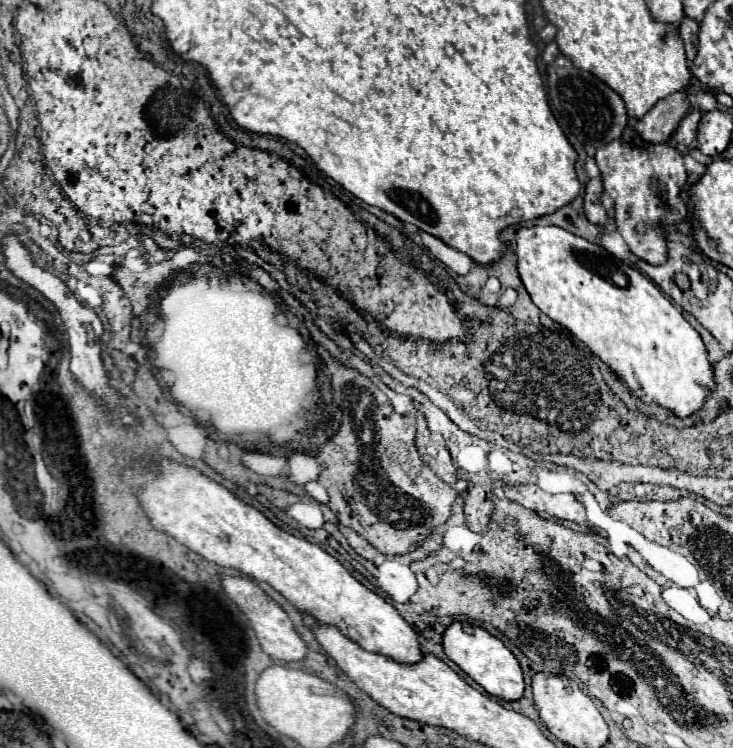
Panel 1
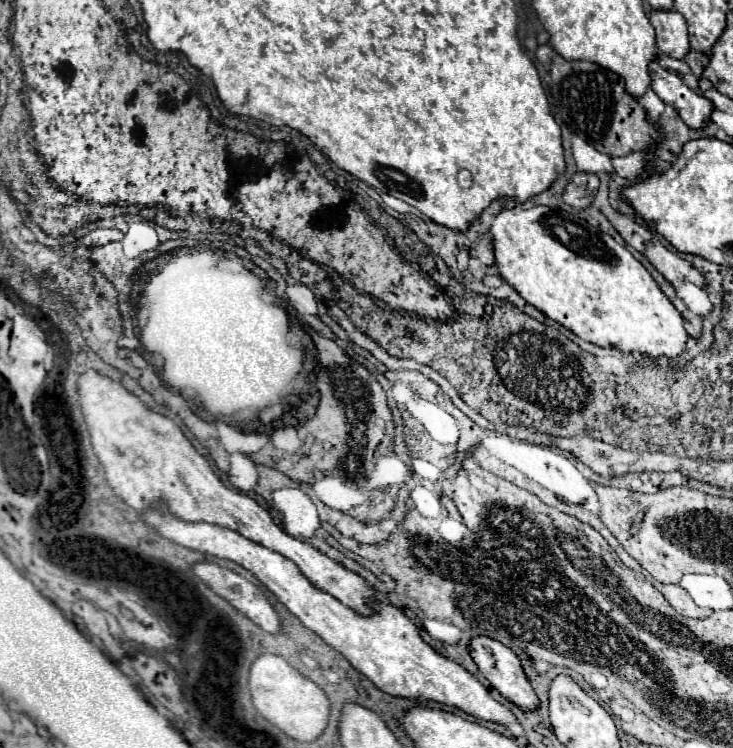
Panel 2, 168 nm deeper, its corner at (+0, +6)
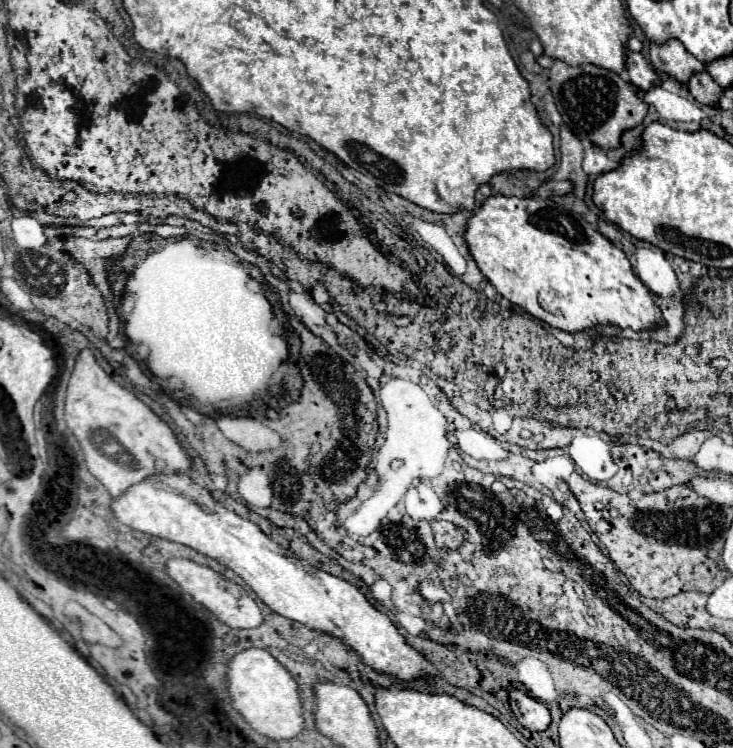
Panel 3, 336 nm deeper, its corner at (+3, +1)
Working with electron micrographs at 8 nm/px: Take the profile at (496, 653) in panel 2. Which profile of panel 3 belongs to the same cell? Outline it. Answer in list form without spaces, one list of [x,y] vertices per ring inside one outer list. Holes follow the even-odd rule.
[[[508,690],[508,700],[510,700],[510,708],[514,716],[524,728],[536,730],[536,732],[542,732],[548,728],[550,712],[542,702],[534,700],[522,690]]]

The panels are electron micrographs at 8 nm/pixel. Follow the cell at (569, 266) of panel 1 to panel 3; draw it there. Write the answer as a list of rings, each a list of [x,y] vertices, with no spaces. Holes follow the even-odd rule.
[[[490,196],[480,212],[472,214],[468,220],[466,242],[478,268],[494,288],[506,300],[552,328],[576,334],[596,324],[614,324],[620,330],[632,328],[634,332],[644,332],[660,328],[664,322],[654,296],[650,296],[650,290],[634,274],[626,254],[594,230],[582,216],[562,212],[552,200]]]

